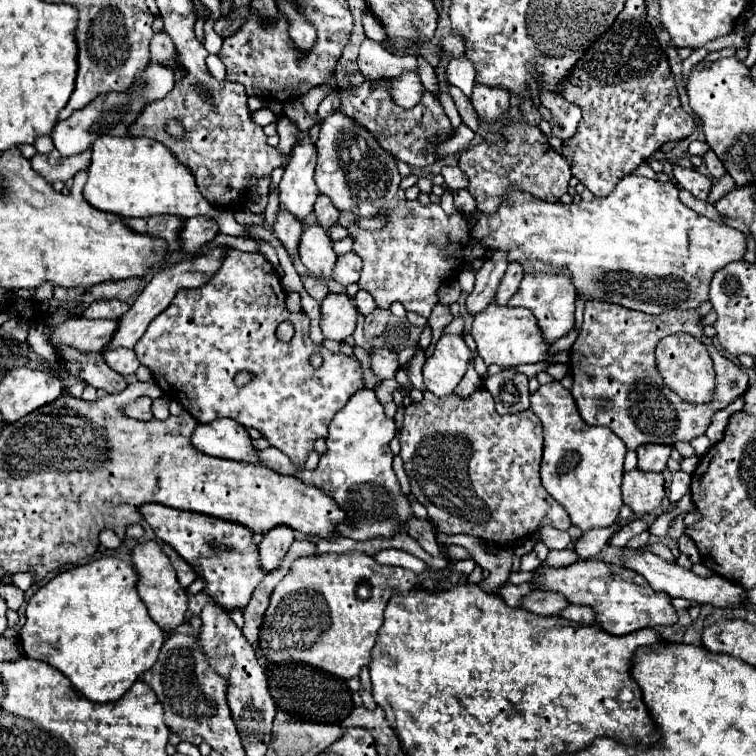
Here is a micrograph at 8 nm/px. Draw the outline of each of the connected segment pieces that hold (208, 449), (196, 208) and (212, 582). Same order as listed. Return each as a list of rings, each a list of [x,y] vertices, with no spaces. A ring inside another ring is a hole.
[[[220,418],[210,424],[198,424],[192,436],[192,444],[194,448],[210,456],[228,458],[236,462],[264,464],[258,456],[258,448],[254,448],[252,444],[246,426],[230,418]]]
[[[102,136],[92,144],[92,162],[88,168],[84,198],[94,208],[114,212],[118,216],[172,214],[178,218],[192,218],[202,214],[214,218],[222,234],[246,234],[232,212],[216,210],[202,198],[194,174],[190,174],[190,168],[184,166],[172,150],[158,140],[144,136]]]
[[[154,502],[142,506],[142,514],[162,542],[170,544],[188,564],[204,568],[204,576],[200,576],[204,580],[202,592],[206,592],[212,602],[216,602],[226,612],[246,608],[246,602],[250,600],[254,588],[266,576],[264,568],[260,566],[260,554],[258,546],[254,544],[254,534],[246,526]]]

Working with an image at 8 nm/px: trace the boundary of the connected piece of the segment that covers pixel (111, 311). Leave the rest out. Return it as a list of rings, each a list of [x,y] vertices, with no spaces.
[[[94,300],[84,312],[84,318],[114,318],[118,320],[122,314],[126,314],[130,310],[130,304],[122,302],[122,300]]]

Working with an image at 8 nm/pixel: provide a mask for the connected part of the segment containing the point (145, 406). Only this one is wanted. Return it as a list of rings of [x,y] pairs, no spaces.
[[[140,396],[134,402],[130,402],[124,410],[126,416],[136,418],[136,420],[152,420],[152,398]]]

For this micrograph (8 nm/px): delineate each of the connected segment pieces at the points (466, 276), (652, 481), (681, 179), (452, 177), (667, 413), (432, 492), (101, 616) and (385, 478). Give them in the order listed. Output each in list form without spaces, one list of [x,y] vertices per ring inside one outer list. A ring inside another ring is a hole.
[[[464,268],[464,270],[457,275],[457,281],[462,293],[467,296],[474,289],[475,272],[471,268]]]
[[[630,470],[622,480],[622,500],[636,516],[654,512],[666,496],[664,478],[658,472]]]
[[[672,164],[672,168],[674,168],[674,178],[676,178],[680,188],[688,190],[690,194],[694,194],[700,200],[708,198],[708,192],[712,188],[710,178],[702,176],[696,168],[684,168],[680,164]]]
[[[444,166],[444,168],[442,168],[442,176],[444,176],[448,188],[452,188],[452,190],[466,188],[468,178],[466,178],[466,174],[464,174],[458,166],[454,166],[454,168],[452,168],[452,166]]]
[[[588,300],[584,308],[584,324],[574,346],[570,348],[568,362],[570,374],[574,378],[570,392],[580,410],[580,416],[590,426],[606,426],[614,430],[628,450],[636,450],[642,444],[674,446],[676,442],[690,442],[692,438],[702,436],[710,424],[712,414],[726,408],[736,400],[736,396],[746,392],[748,376],[732,360],[724,358],[708,338],[704,338],[698,320],[700,316],[696,310],[668,310],[654,316],[634,312],[618,304]],[[678,332],[700,338],[712,354],[716,370],[716,392],[710,406],[692,406],[682,402],[664,386],[660,374],[656,372],[656,344],[664,336]]]
[[[484,388],[468,398],[460,398],[458,394],[438,398],[424,392],[422,402],[412,402],[404,408],[400,446],[412,494],[428,510],[430,522],[444,534],[470,534],[490,546],[514,546],[516,542],[534,536],[544,526],[556,530],[568,530],[572,526],[566,510],[550,498],[540,482],[542,424],[530,408],[518,414],[500,416],[494,410],[490,392]]]
[[[104,556],[84,566],[76,566],[54,576],[38,588],[26,606],[26,622],[20,630],[22,650],[28,658],[42,660],[60,670],[78,692],[94,702],[114,702],[138,680],[138,676],[158,660],[164,644],[162,628],[150,618],[136,592],[136,572],[116,556]]]
[[[358,390],[348,404],[332,418],[328,426],[326,452],[320,456],[316,470],[298,468],[292,460],[278,448],[262,450],[266,466],[280,472],[292,474],[306,484],[318,486],[344,510],[346,522],[338,524],[336,532],[352,540],[372,540],[372,538],[394,538],[398,530],[414,518],[410,498],[402,494],[400,482],[392,468],[392,452],[388,442],[396,434],[396,424],[386,418],[382,404],[378,402],[374,390]]]

